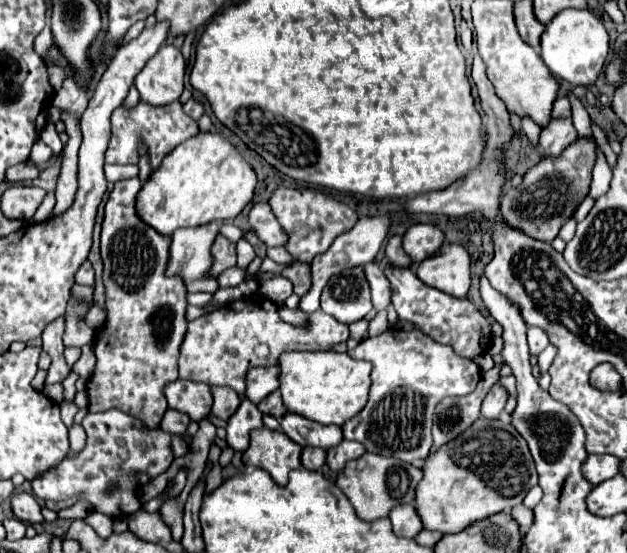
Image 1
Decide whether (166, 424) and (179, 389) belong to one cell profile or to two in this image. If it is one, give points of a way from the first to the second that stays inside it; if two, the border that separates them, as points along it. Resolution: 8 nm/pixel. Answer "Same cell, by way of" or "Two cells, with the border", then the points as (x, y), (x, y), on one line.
Two cells, with the border (168, 408), (178, 409), (180, 412), (185, 412), (188, 416), (190, 416), (191, 420)

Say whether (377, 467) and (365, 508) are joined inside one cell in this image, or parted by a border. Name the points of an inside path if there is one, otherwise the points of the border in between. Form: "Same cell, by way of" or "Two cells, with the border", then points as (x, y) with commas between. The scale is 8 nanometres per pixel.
Same cell, by way of (369, 488)

